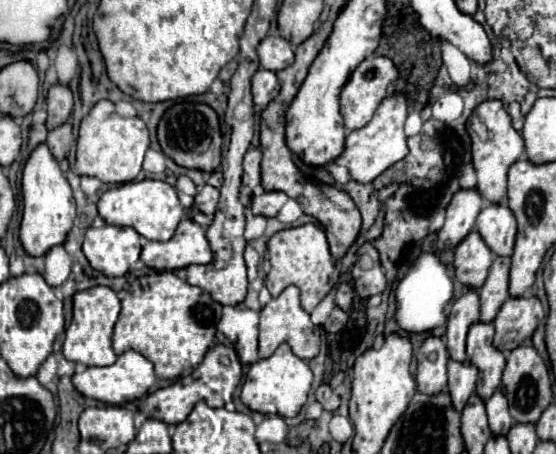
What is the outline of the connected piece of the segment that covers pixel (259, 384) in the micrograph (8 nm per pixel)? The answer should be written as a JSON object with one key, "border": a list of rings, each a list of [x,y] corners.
{"border":[[[282,343],[272,357],[260,359],[250,365],[246,373],[246,381],[242,385],[240,399],[246,407],[266,415],[280,415],[280,417],[296,417],[302,405],[308,399],[308,391],[312,385],[312,371],[308,363],[292,353],[292,349]]]}

